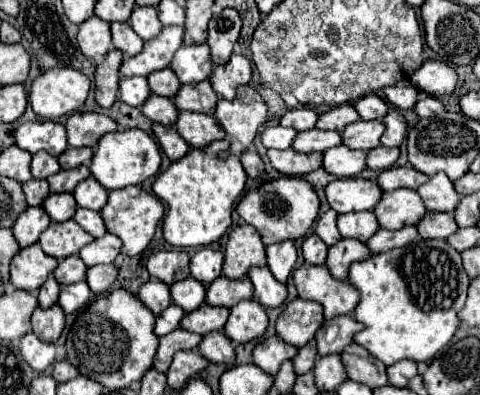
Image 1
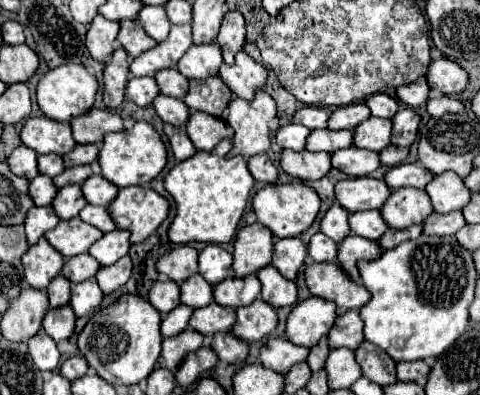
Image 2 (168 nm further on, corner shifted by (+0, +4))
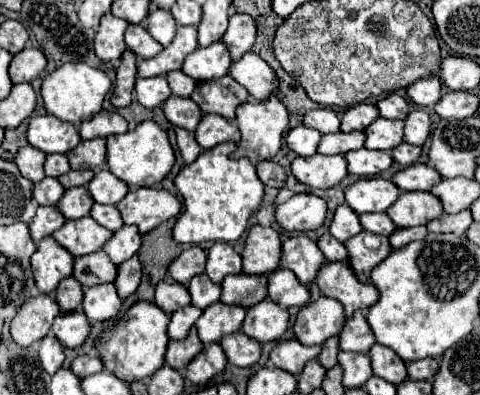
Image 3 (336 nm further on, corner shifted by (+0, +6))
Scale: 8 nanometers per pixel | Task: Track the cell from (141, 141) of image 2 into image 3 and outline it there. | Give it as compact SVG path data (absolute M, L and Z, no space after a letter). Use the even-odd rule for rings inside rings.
M146 120L146 122L138 124L130 132L108 138L108 166L110 166L110 172L116 174L120 180L124 180L130 188L160 184L168 176L168 172L172 170L174 162L176 162L176 156L174 156L174 150L170 146L168 134L152 120Z

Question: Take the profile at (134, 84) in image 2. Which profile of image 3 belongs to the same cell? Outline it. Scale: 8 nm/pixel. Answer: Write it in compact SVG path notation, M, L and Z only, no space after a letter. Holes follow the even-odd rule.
M164 76L136 80L136 100L146 108L162 106L164 100L168 100L170 96L172 96L172 90Z

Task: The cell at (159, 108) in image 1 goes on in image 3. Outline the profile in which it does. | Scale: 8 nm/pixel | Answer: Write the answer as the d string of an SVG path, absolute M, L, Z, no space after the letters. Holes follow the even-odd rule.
M170 96L170 100L164 102L164 114L174 126L186 130L196 130L196 126L202 120L202 110L198 108L198 104L192 102L190 98L178 98L178 96Z

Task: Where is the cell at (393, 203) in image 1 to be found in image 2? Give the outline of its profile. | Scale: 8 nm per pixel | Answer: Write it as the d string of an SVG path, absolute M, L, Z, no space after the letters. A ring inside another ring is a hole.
M396 188L390 198L380 208L384 222L390 228L408 228L412 224L422 224L422 220L432 212L430 198L426 190L418 188Z

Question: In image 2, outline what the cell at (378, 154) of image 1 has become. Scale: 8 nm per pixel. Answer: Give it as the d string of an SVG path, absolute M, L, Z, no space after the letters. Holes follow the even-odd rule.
M386 146L384 150L380 150L380 162L384 166L398 166L400 162L404 162L408 156L408 148L400 148L400 146Z

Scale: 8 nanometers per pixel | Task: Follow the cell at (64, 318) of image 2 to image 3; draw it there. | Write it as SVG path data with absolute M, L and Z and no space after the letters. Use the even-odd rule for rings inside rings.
M82 310L60 314L54 320L52 332L66 348L80 348L90 334L90 322Z

